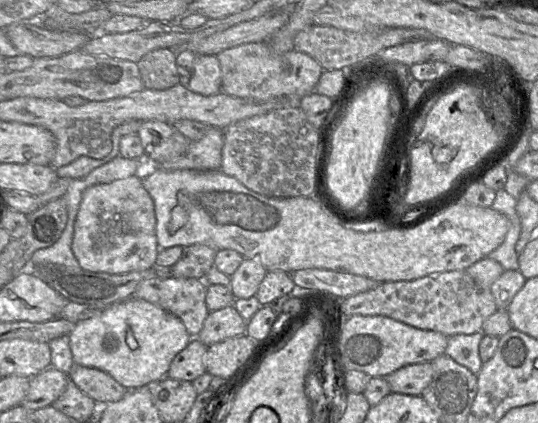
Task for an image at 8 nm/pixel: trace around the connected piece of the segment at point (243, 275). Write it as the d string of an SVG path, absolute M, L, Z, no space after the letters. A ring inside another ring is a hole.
M244 258L231 276L230 289L234 298L247 299L255 296L267 272L260 262Z

